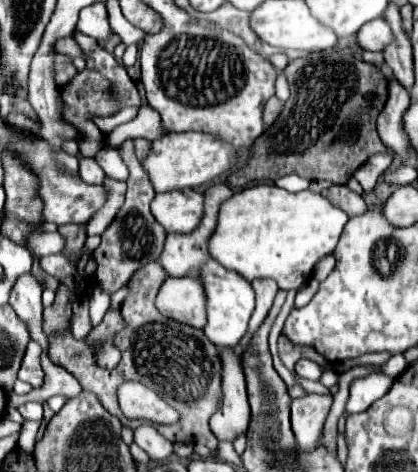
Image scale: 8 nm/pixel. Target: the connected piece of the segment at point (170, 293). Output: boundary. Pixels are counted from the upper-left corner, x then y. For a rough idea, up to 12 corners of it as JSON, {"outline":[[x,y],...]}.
{"outline":[[195,276],[167,278],[157,308],[205,328],[207,296]]}

